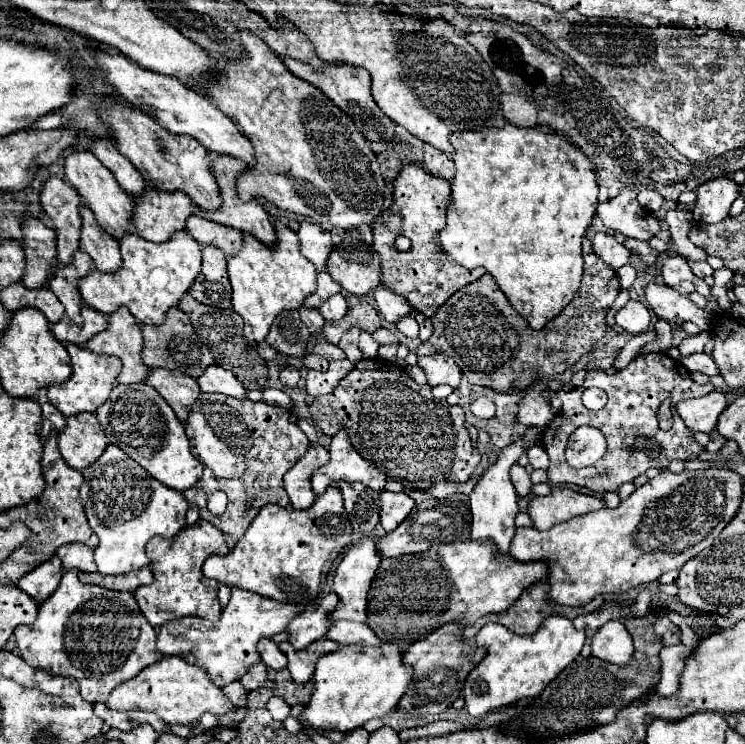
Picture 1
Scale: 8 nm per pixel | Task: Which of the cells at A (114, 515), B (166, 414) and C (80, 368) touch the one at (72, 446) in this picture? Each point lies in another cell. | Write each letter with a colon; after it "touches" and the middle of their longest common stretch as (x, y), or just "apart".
A: touches (96, 459)
B: touches (102, 429)
C: touches (80, 412)

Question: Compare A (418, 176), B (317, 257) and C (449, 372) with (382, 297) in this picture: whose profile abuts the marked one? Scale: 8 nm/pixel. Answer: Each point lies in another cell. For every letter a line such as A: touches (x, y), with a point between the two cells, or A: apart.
A: touches (398, 294)
B: apart
C: apart

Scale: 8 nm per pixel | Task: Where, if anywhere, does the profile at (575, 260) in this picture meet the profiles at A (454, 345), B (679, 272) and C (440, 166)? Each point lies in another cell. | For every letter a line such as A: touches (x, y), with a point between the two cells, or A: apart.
A: touches (512, 306)
B: apart
C: touches (455, 168)

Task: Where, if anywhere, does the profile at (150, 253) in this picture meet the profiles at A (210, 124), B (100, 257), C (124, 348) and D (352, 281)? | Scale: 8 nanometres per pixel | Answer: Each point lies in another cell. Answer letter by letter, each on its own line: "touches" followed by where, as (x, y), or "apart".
A: apart
B: touches (119, 268)
C: touches (128, 310)
D: apart

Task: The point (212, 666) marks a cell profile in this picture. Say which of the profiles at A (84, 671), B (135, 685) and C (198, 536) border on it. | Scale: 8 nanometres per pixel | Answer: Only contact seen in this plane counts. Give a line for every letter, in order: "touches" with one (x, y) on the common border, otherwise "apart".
A: touches (156, 643)
B: touches (195, 665)
C: touches (194, 616)

